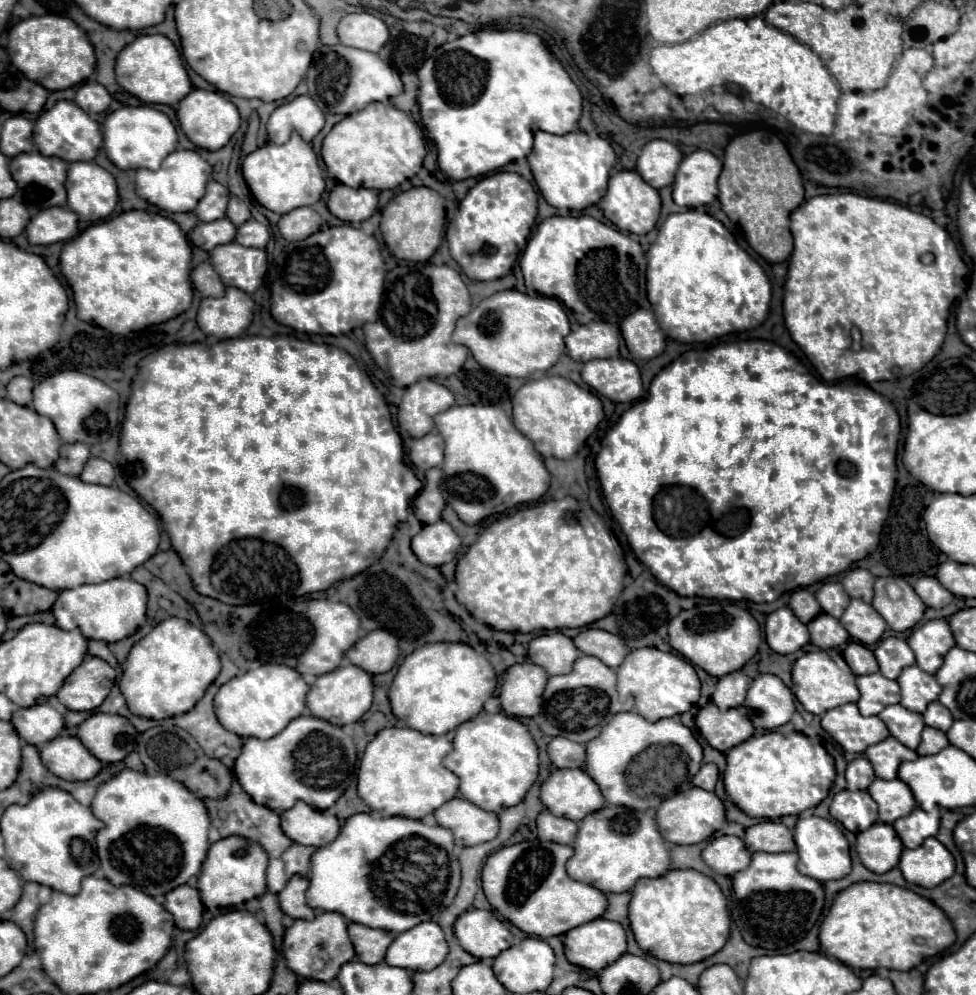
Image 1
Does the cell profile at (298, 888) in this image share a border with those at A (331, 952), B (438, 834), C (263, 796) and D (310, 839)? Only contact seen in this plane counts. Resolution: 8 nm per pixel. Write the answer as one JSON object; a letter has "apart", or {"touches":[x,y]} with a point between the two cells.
{"A":{"touches":[306,919]},"B":{"touches":[305,896]},"C":"apart","D":"apart"}

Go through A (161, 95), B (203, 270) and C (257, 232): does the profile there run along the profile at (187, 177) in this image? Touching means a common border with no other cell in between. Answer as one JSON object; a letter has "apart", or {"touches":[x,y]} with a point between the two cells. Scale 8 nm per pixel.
{"A":"apart","B":"apart","C":"apart"}

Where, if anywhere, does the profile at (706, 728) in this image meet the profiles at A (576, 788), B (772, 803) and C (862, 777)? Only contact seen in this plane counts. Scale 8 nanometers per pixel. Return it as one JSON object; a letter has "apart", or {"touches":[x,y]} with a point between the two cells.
{"A":"apart","B":{"touches":[737,745]},"C":"apart"}

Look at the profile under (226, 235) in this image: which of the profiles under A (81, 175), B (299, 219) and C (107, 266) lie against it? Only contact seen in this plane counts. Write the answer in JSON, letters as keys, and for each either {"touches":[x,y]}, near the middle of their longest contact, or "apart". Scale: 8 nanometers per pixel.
{"A":"apart","B":"apart","C":{"touches":[188,240]}}

